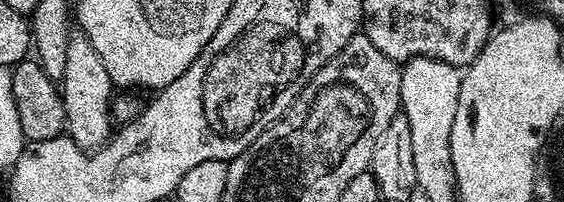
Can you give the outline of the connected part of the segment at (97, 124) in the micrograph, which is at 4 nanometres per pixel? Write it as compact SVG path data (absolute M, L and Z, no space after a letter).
M80 32L74 33L67 44L67 68L63 68L59 89L68 137L75 140L78 148L90 152L105 145L115 130L111 113L115 87L111 76L107 76L107 68L103 68L103 60L99 60L99 52L95 52L91 40Z

